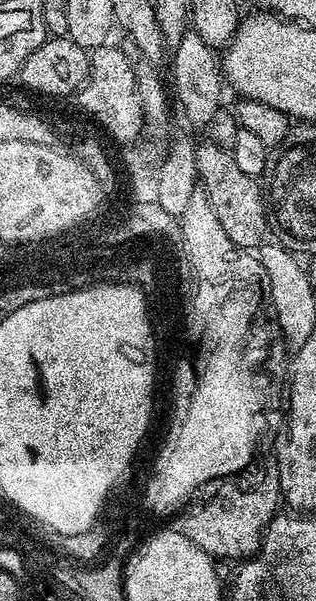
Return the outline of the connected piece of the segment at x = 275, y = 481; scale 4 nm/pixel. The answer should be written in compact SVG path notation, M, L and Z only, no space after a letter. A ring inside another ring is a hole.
M270 474L265 484L259 485L258 488L236 488L235 485L229 483L233 482L222 483L218 487L222 488L210 500L203 501L198 508L190 507L180 517L182 520L179 530L184 536L191 538L191 542L195 542L199 550L203 550L208 556L218 561L244 562L261 551L265 530L274 516L278 515L277 503L280 505L283 500L281 477Z

